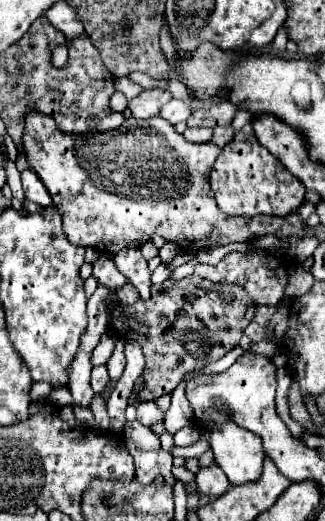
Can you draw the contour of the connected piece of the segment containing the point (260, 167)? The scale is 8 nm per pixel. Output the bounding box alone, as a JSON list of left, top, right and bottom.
[210,125,304,215]

